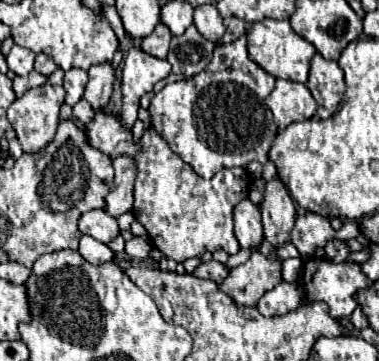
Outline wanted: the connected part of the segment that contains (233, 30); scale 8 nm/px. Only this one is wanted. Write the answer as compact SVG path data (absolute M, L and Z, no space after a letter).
M237 17L225 19L225 27L227 27L227 33L223 35L223 39L219 43L231 43L231 41L239 39L247 31L247 23L243 19L237 19Z

